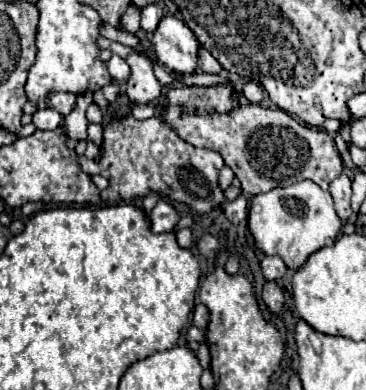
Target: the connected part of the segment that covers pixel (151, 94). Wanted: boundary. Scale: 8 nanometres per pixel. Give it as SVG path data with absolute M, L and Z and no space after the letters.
M134 50L126 64L130 66L130 78L126 82L126 96L134 104L148 104L156 100L162 94L162 86L154 76L154 68L150 58L146 58L142 52Z

